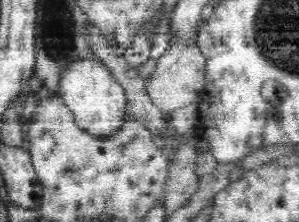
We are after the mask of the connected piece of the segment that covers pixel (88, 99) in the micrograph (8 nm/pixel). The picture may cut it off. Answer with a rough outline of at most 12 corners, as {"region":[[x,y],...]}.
{"region":[[98,61],[70,65],[60,94],[100,140],[131,118],[124,87]]}

